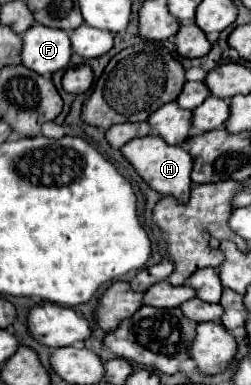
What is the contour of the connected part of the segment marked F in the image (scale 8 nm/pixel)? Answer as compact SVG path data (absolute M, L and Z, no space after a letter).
M33 25L23 35L23 65L41 75L53 75L65 69L71 55L69 33L63 29Z

